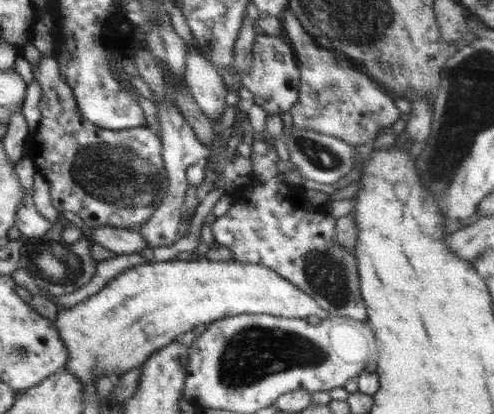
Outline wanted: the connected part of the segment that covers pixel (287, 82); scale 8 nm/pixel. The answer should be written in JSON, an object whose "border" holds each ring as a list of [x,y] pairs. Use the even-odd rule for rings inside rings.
{"border":[[[268,34],[257,35],[253,43],[251,68],[249,74],[242,76],[242,84],[249,92],[253,93],[254,103],[263,108],[267,114],[283,115],[297,103],[300,91],[300,70],[293,47],[288,42],[285,34],[280,34],[279,37]]]}

